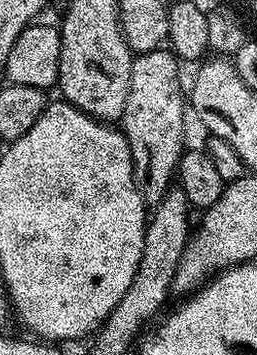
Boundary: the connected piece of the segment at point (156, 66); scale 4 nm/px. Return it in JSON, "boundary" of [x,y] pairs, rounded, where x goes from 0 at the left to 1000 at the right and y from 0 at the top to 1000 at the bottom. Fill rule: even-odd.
{"boundary":[[[654,132],[533,149],[514,166],[506,268],[490,268],[490,301],[475,313],[459,352],[506,414],[521,504],[564,572],[611,572],[654,544],[693,487],[693,445],[724,417],[724,400],[716,400],[724,273],[720,265],[716,273],[700,265],[700,192],[708,192],[704,175]]]}

